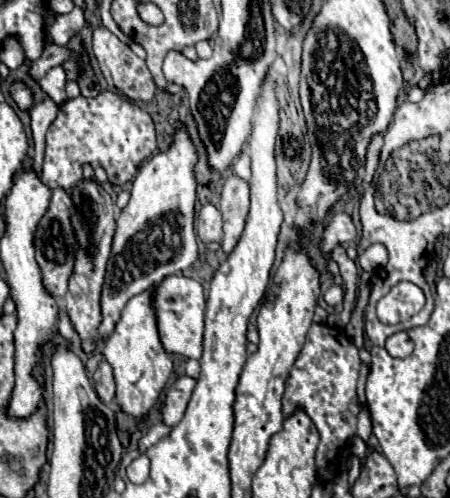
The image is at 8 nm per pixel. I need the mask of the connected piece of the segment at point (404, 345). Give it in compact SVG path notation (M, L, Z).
M394 333L392 337L386 339L386 351L392 357L408 357L414 349L414 343L408 339L408 333Z

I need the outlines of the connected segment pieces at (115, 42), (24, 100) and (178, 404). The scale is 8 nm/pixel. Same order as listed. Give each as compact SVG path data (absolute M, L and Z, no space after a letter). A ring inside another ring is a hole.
M96 27L92 33L92 49L94 49L100 71L110 89L120 91L122 95L126 95L132 101L150 101L154 97L156 85L154 85L154 79L150 75L146 63L140 57L136 57L132 53L132 49L126 43L122 43L114 33L110 33L106 27Z
M14 81L8 91L10 91L10 97L12 97L12 101L18 105L20 111L28 111L28 109L32 107L32 103L34 103L32 91L30 91L22 81Z
M182 375L170 389L168 389L168 395L166 395L166 403L162 407L162 419L166 425L174 427L180 423L180 419L184 417L184 411L186 411L186 405L188 405L188 399L194 391L194 385L196 381L190 379L188 375Z

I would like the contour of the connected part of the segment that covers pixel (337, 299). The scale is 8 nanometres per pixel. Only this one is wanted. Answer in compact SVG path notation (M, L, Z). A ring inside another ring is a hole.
M333 284L324 294L329 305L337 305L343 301L343 290L340 285Z

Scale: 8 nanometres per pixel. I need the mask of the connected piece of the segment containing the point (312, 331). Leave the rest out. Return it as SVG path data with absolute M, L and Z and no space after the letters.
M314 323L306 333L290 377L286 379L286 391L282 397L284 415L288 417L296 407L304 407L320 431L322 439L316 451L316 465L322 479L332 479L336 475L336 455L340 455L340 449L352 435L356 435L356 415L360 411L356 383L360 365L362 361L358 357L358 349L350 343L342 329Z

